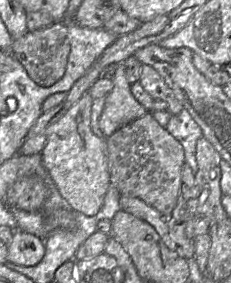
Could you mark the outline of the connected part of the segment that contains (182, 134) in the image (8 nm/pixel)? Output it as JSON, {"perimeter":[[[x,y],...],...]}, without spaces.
{"perimeter":[[[183,109],[179,114],[172,115],[165,129],[182,145],[185,163],[194,174],[198,170],[196,161],[196,144],[203,137],[201,128],[193,120],[190,113]]]}

